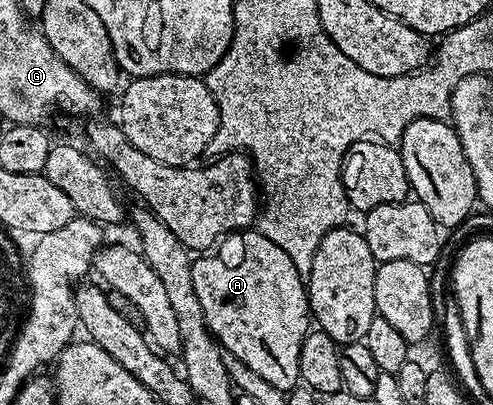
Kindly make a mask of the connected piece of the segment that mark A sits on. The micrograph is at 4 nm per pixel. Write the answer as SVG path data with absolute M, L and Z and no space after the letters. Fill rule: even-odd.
M249 227L227 234L214 251L197 256L192 274L213 338L274 387L297 388L302 343L310 332L310 310L305 278L290 263L290 255L270 243L259 228Z

